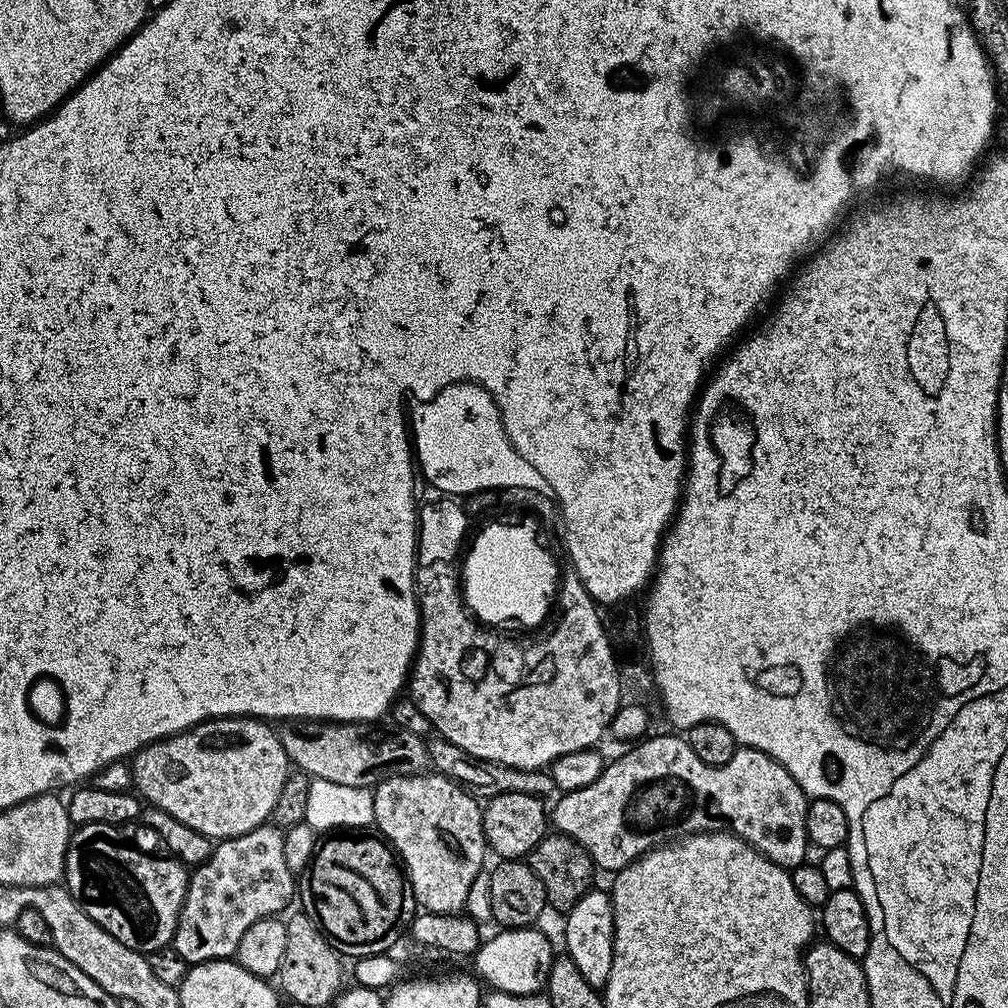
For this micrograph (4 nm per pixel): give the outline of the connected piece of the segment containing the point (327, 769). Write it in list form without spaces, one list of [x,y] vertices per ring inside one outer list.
[[[294,720],[281,723],[278,728],[278,735],[289,761],[312,780],[335,782],[338,786],[372,788],[379,784],[381,780],[391,776],[419,776],[429,771],[428,745],[425,737],[410,734],[410,730],[402,730],[401,728],[380,727],[384,726],[376,722]]]

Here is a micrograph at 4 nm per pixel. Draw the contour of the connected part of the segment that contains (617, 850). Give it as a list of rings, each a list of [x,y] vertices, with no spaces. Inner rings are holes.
[[[652,734],[629,748],[632,749],[622,753],[617,760],[609,759],[602,774],[598,774],[590,786],[563,793],[555,801],[557,804],[550,808],[551,827],[581,844],[592,855],[592,863],[597,869],[605,868],[609,874],[615,874],[661,844],[676,842],[697,832],[721,830],[748,841],[767,860],[781,864],[783,868],[791,870],[805,863],[807,856],[804,855],[810,851],[806,828],[810,800],[798,782],[794,782],[792,775],[774,758],[757,748],[740,746],[726,766],[706,766],[702,758],[694,758],[694,750],[690,750],[683,735]]]

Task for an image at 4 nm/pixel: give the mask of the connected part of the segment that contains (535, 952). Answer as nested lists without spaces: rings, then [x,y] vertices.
[[[536,926],[509,928],[497,931],[497,936],[492,936],[489,940],[487,937],[474,953],[477,972],[475,975],[485,985],[488,983],[489,989],[505,992],[511,996],[534,996],[543,993],[548,987],[554,951],[552,952],[551,942],[538,929]]]

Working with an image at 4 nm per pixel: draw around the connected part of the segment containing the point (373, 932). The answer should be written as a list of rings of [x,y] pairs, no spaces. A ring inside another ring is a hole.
[[[375,826],[336,830],[325,836],[328,837],[324,841],[321,839],[313,850],[312,856],[318,864],[338,862],[344,866],[354,864],[354,868],[340,870],[340,874],[336,872],[336,880],[340,876],[342,884],[334,880],[334,886],[330,888],[322,884],[322,874],[314,870],[314,888],[298,892],[299,907],[341,957],[391,953],[400,935],[411,929],[412,919],[418,911],[404,861]],[[322,888],[326,888],[326,892],[320,892]]]

